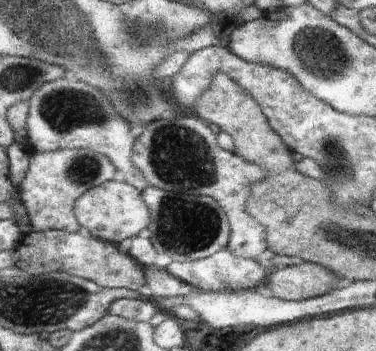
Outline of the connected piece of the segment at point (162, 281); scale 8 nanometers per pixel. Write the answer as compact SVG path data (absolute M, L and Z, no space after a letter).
M150 266L145 268L146 282L143 294L154 298L173 297L186 294L193 288L185 282L179 281L173 274L170 274L166 268Z

